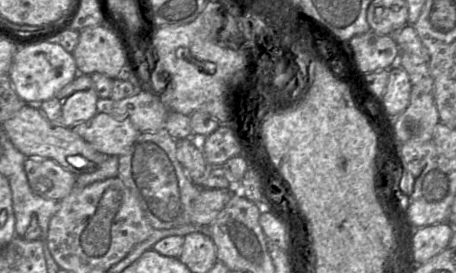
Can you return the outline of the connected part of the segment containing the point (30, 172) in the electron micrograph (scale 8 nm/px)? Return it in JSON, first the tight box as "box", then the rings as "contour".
{"box":[24,158,77,201],"contour":[[[26,158],[24,170],[33,193],[44,199],[60,201],[76,184],[77,175],[49,158]]]}

